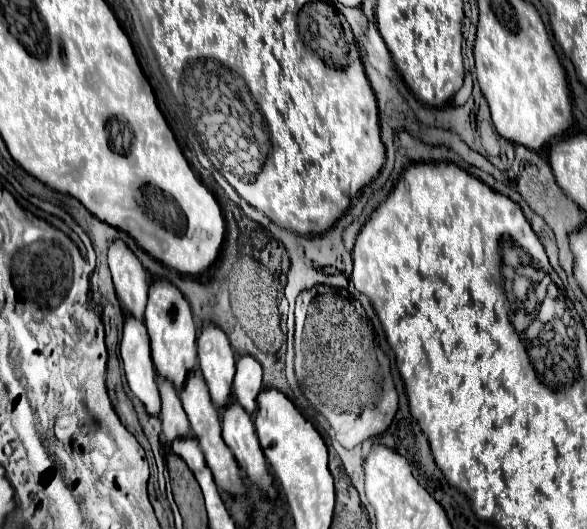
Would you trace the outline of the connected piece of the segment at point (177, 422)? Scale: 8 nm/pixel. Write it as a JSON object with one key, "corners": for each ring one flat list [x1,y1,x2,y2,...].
{"corners":[[158,377,158,389,160,389,160,397,162,397,162,411,160,411,160,421,162,421,162,435,168,443,176,441,176,439,186,439,190,437,190,425,188,425,188,417,182,409,178,391,172,387,172,383,168,383,166,379]]}

